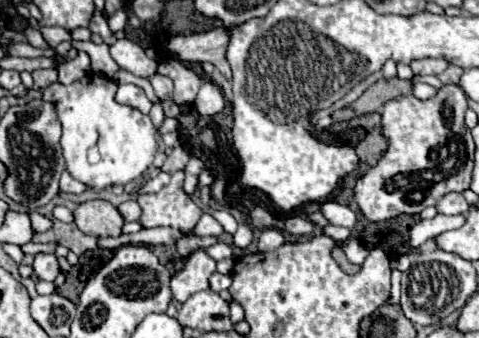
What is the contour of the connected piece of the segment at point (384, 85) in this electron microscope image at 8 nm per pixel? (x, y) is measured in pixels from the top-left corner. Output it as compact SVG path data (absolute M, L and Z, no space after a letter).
M390 78L390 80L378 80L374 82L356 102L350 104L358 116L380 112L382 106L390 100L396 100L400 96L406 96L412 92L412 82L410 80L400 80L400 78Z

